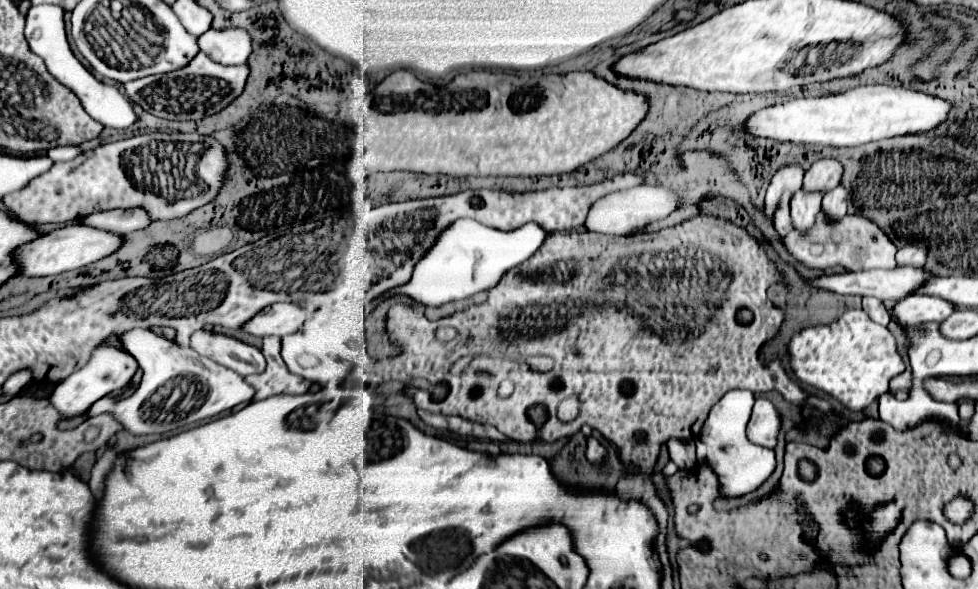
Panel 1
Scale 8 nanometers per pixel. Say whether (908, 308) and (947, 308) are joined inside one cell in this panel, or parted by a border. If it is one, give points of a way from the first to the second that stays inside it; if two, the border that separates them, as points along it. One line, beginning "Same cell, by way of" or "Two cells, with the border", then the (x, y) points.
Same cell, by way of (927, 302)

